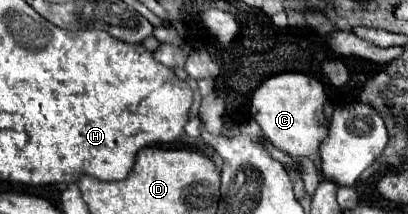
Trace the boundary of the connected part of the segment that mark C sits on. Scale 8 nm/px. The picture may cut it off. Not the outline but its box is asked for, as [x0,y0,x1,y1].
[250,72,328,168]

